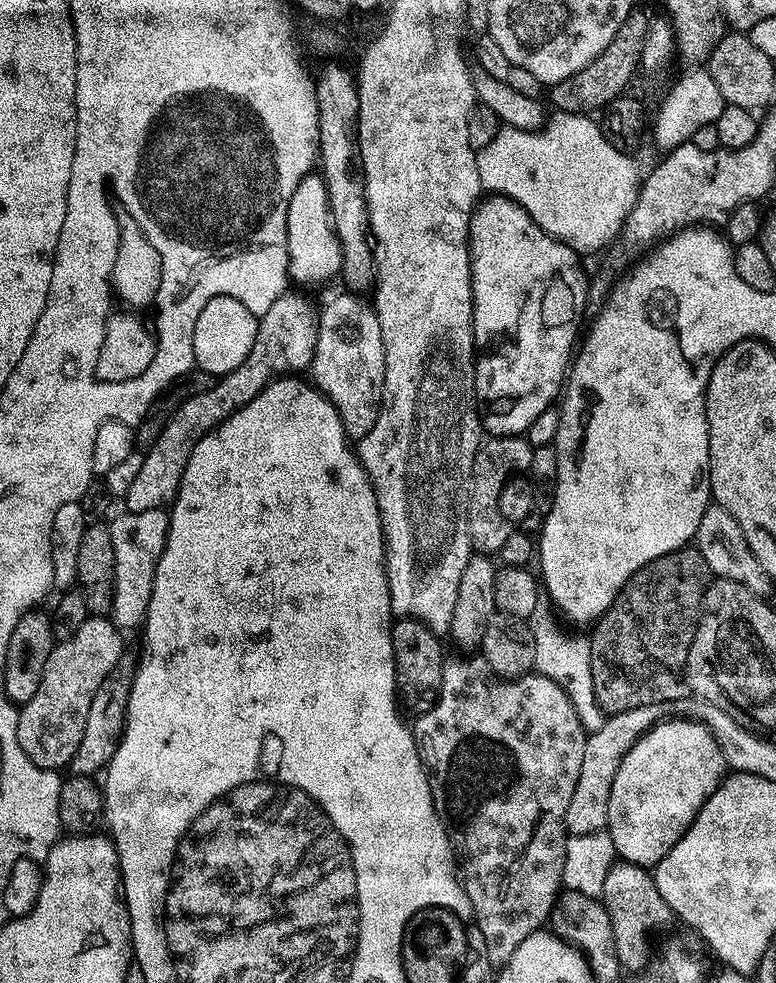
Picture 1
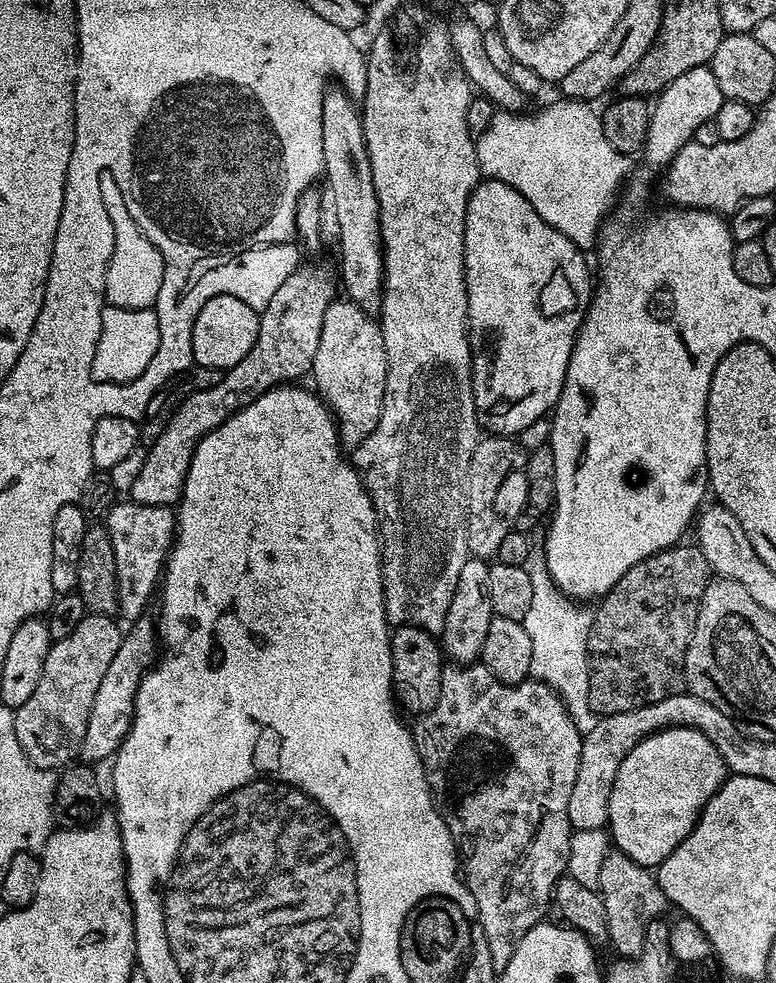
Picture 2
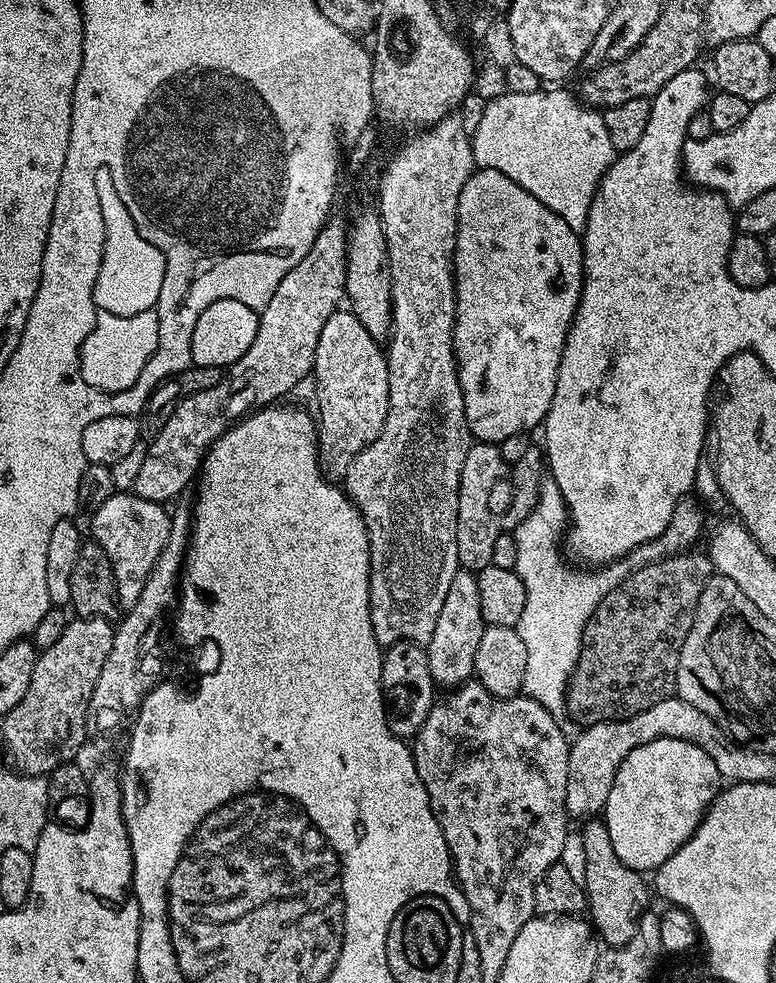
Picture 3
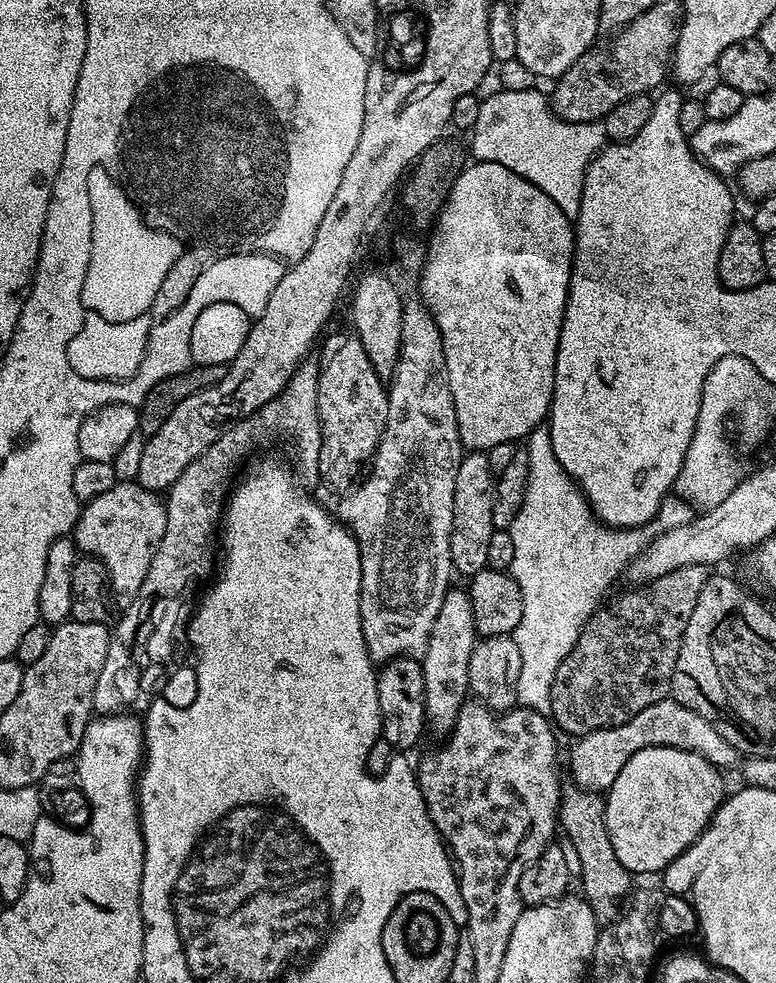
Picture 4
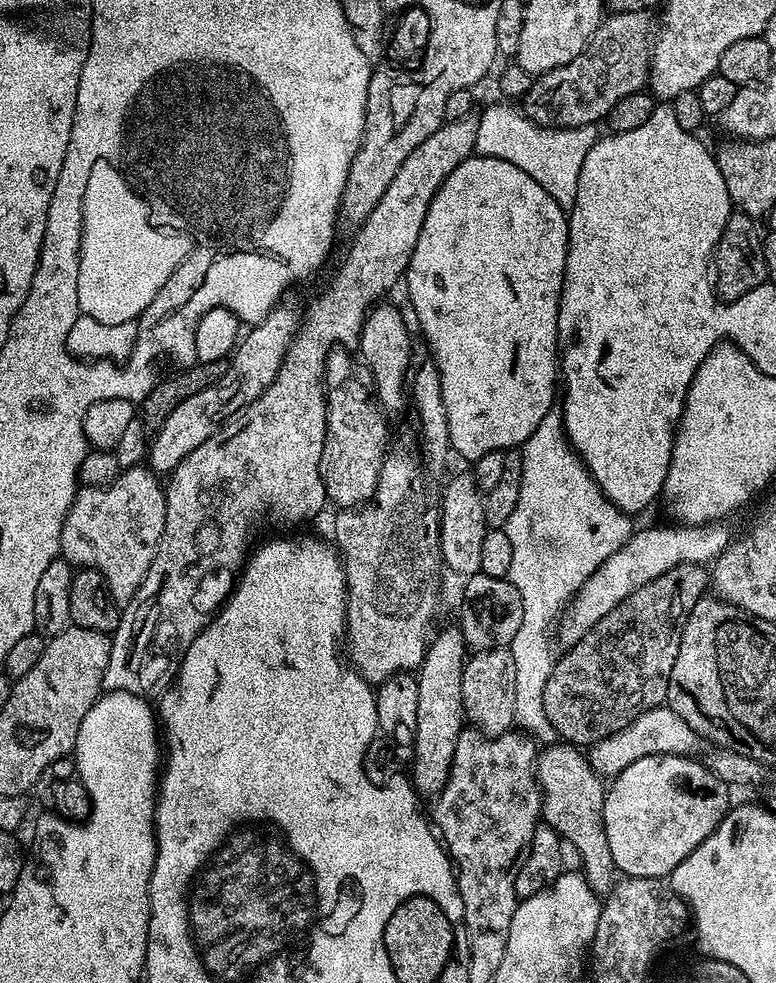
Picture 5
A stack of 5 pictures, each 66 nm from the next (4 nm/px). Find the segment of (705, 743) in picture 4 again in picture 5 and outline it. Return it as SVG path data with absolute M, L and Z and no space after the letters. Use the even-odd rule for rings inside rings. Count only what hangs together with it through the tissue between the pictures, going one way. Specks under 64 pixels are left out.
M661 706L646 710L626 726L605 740L591 745L586 755L590 766L601 778L614 778L630 766L630 762L638 762L638 758L650 758L651 756L689 756L701 751L701 733L691 728L678 716L674 709Z

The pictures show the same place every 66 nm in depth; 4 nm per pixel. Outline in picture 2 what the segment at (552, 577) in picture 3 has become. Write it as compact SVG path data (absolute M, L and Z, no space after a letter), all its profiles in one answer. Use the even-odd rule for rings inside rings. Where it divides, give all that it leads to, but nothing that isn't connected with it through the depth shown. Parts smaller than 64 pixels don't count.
M529 551L526 567L530 574L530 587L534 590L530 598L530 610L526 610L522 621L526 634L530 634L530 673L540 683L548 685L565 706L570 705L575 713L572 721L577 730L582 734L589 732L594 730L598 719L588 706L588 627L592 624L592 616L579 612L576 609L579 607L560 591L560 587L550 578L544 557L539 551Z

